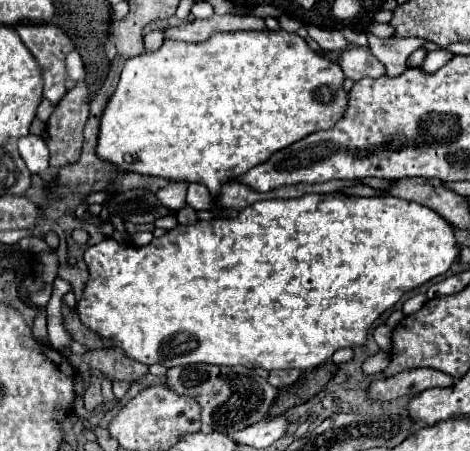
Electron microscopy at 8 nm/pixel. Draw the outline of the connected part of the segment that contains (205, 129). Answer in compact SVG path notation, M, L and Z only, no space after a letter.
M215 33L203 43L167 39L157 51L125 61L119 85L101 115L97 157L123 171L169 181L197 181L215 191L219 183L227 183L231 177L265 163L275 151L317 129L331 129L347 107L347 93L341 87L343 79L341 67L315 53L297 33Z

